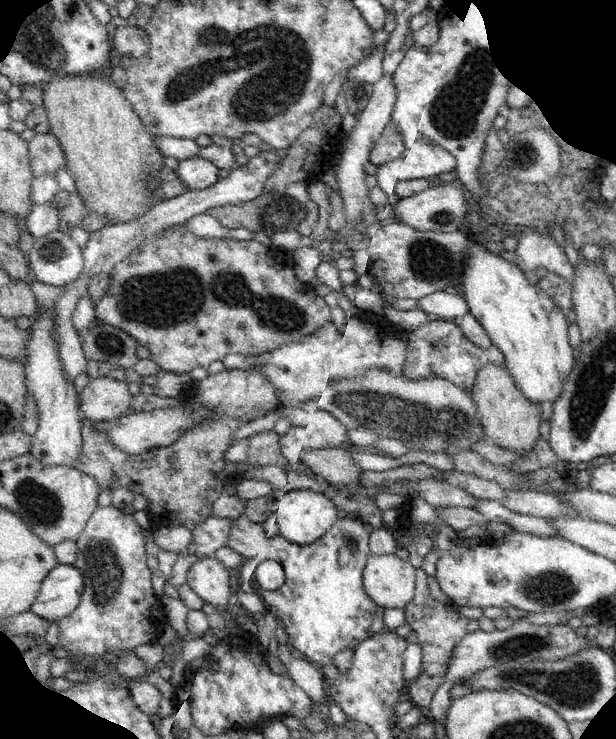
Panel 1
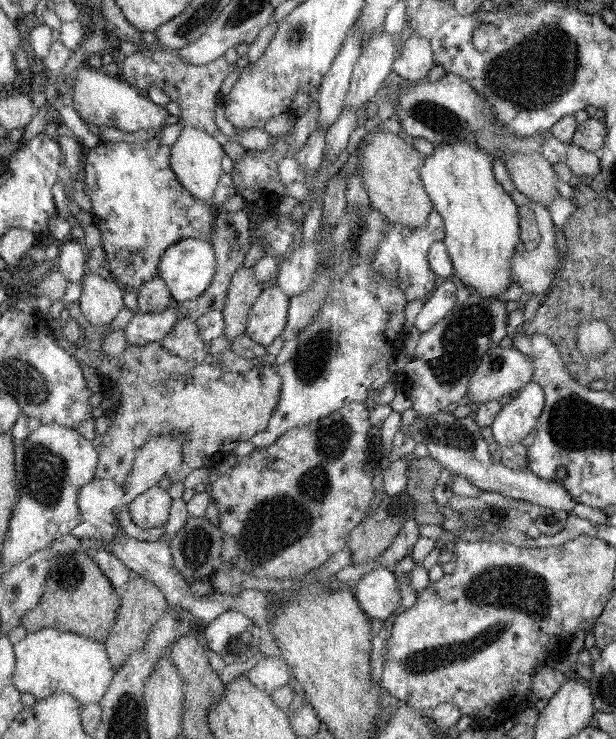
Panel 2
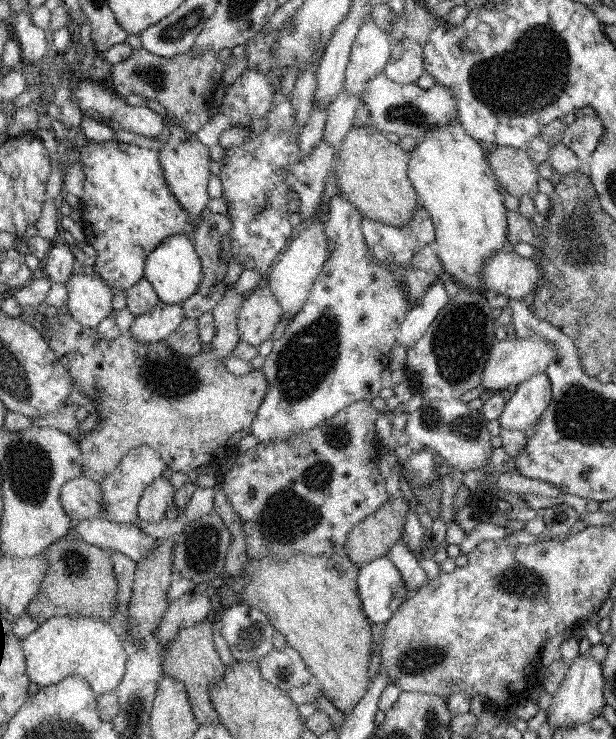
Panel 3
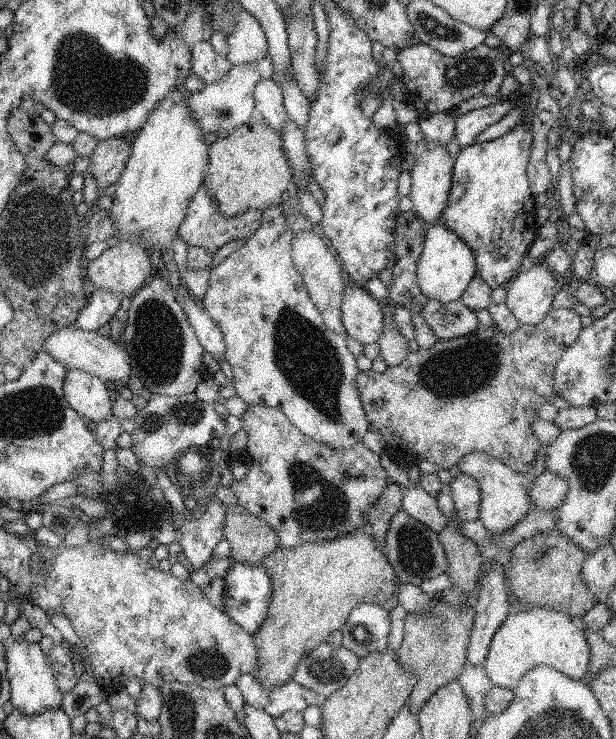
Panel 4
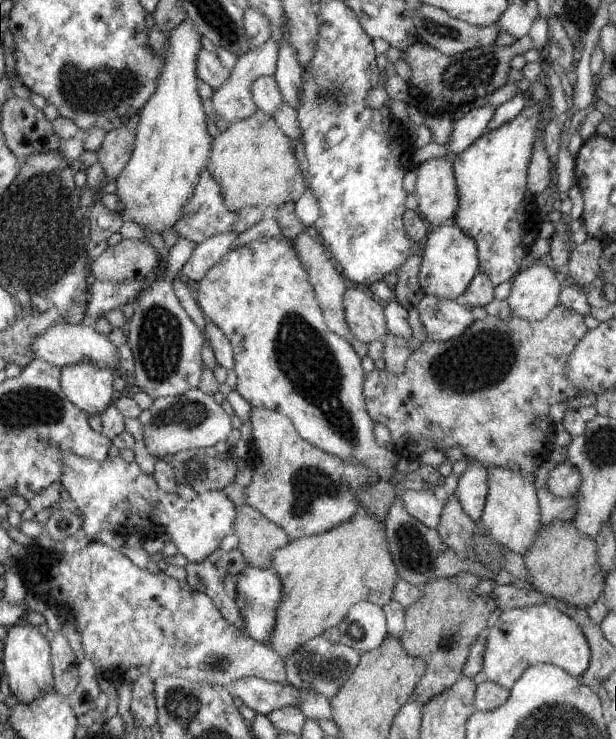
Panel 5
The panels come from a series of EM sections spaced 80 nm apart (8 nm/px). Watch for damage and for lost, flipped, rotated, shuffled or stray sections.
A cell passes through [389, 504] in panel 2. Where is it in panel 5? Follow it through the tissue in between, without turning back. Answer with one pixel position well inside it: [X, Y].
[258, 537]

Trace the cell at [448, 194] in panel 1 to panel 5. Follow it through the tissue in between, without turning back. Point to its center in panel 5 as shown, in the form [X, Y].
[66, 344]

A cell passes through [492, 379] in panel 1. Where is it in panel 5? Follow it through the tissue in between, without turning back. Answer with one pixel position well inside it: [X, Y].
[253, 162]

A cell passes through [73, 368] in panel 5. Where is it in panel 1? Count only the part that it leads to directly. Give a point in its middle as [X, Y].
[415, 159]

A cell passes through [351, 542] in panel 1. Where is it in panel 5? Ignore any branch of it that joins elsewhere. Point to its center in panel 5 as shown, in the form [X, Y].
[491, 176]

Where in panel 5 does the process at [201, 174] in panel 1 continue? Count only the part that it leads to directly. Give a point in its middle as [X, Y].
[259, 592]

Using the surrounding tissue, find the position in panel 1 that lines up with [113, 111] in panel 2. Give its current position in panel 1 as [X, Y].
[372, 680]

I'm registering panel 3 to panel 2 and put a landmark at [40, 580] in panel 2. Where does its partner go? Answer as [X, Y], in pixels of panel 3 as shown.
[49, 575]

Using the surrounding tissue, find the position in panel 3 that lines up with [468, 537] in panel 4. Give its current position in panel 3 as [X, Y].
[147, 537]

